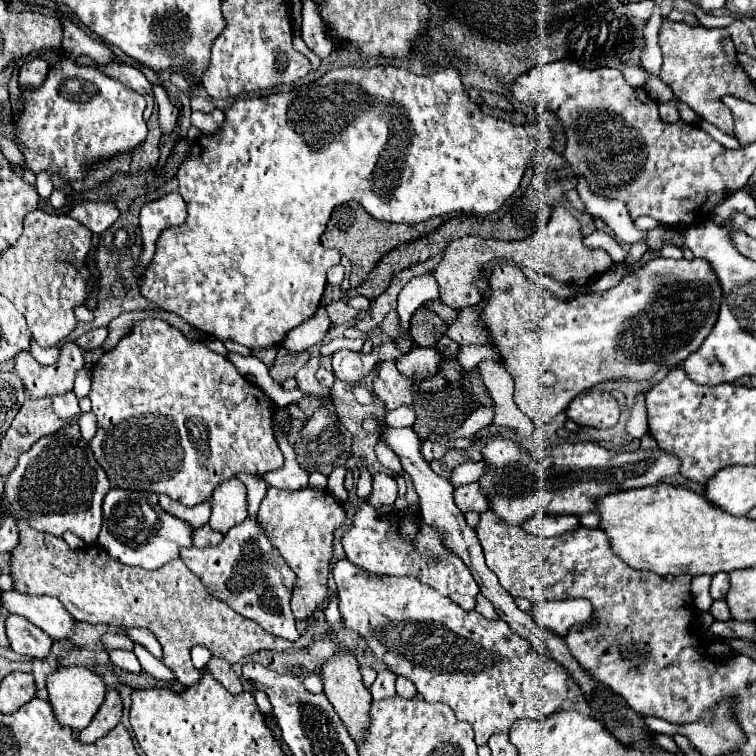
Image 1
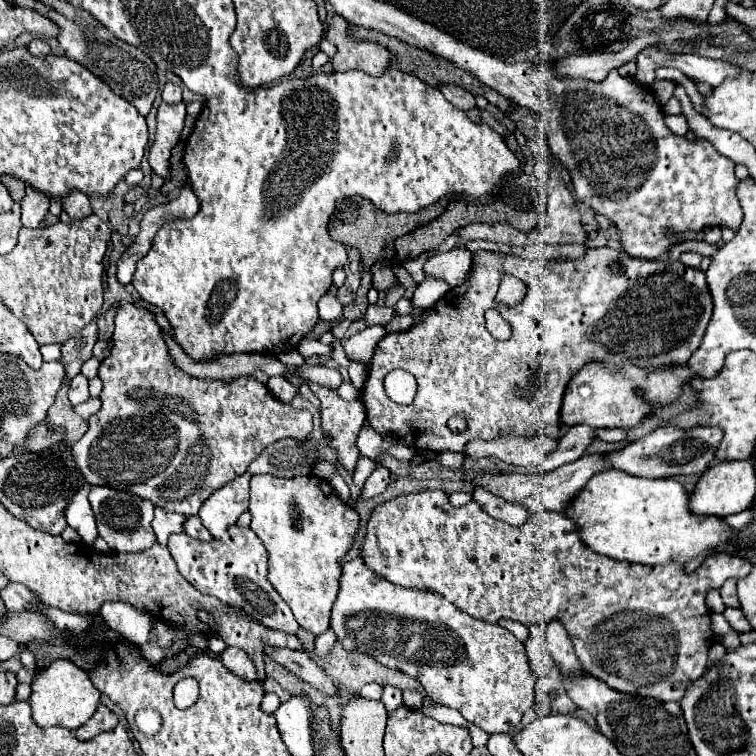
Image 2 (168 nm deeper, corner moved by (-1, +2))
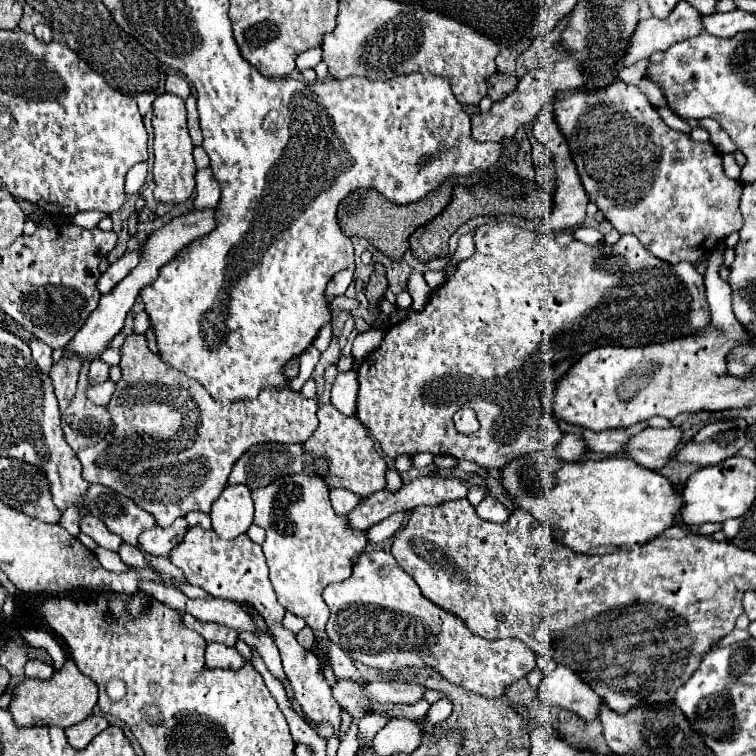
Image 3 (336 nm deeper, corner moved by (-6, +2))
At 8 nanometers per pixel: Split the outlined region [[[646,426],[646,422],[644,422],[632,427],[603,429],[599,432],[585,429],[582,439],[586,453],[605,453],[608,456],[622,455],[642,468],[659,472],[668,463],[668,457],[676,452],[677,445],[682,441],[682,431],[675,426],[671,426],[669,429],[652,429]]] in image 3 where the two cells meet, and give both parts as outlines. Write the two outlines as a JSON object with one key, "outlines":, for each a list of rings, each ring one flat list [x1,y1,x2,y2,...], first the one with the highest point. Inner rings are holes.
{"outlines":[[[646,422,627,428,603,429,599,432,583,430,582,439,586,453,605,453,620,456,629,438,646,429]],[[675,426,642,429,628,439,621,455,642,468,659,472,668,463,668,457,676,452,681,439,682,431]]]}

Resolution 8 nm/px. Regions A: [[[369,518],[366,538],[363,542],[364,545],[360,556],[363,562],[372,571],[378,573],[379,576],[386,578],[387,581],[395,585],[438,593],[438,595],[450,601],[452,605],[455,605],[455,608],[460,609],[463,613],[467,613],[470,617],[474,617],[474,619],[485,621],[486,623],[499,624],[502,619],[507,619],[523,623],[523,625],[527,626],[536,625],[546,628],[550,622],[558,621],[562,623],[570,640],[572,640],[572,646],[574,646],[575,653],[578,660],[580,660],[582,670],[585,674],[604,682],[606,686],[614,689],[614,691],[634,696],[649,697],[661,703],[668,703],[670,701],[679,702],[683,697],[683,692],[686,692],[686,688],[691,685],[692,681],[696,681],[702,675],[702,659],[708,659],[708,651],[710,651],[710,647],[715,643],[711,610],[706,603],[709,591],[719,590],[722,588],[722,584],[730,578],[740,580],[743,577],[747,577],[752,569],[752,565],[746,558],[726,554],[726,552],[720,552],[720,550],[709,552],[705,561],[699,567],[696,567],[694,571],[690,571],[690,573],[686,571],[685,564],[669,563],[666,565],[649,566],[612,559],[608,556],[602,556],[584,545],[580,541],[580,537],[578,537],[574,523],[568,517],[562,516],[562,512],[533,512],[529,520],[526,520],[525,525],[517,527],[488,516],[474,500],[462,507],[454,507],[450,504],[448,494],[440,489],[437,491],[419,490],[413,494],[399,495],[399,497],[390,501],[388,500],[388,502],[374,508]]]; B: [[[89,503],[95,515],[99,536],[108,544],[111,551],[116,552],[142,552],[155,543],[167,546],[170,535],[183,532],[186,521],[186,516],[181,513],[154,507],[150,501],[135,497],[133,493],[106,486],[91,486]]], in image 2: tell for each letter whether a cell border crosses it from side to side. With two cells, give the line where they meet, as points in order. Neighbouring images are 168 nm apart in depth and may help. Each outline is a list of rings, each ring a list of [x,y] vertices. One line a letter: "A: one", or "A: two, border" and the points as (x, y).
A: one
B: two, border (155, 507), (151, 521), (155, 542)

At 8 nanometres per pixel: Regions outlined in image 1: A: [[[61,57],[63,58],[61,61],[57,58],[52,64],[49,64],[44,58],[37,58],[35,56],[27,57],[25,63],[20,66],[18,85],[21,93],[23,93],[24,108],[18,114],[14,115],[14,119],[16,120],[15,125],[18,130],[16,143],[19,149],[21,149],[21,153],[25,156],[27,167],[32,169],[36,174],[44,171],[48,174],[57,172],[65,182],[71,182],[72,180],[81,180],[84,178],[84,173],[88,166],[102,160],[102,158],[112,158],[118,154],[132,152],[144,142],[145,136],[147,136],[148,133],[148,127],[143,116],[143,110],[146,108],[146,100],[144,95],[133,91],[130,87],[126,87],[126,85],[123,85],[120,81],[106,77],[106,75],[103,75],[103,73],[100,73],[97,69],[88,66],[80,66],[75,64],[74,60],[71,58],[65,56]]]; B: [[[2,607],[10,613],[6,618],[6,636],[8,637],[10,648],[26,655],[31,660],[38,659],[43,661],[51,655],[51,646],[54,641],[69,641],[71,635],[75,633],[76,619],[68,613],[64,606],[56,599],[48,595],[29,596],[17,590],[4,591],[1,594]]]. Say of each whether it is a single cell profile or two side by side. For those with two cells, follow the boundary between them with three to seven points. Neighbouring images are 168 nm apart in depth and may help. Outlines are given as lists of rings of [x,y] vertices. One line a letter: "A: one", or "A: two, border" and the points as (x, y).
A: two, border (51, 64), (44, 80), (37, 87), (23, 93)
B: two, border (10, 614), (21, 614), (38, 626), (53, 641)

